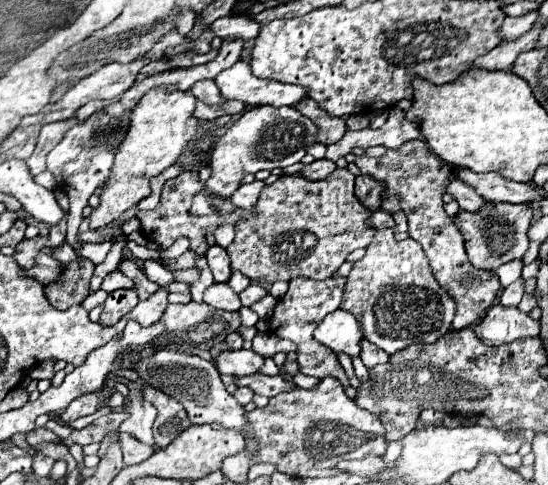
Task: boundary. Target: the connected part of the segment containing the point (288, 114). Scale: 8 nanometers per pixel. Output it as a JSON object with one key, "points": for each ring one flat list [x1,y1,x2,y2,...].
{"points":[[257,106,241,114,241,118,217,140,215,150,211,154,211,176,203,184,203,190,195,196,191,204,191,214,215,214,215,206,211,198,231,198,231,194,239,188,239,182,247,174,255,174,259,170,275,170,287,168,291,164,301,162,305,156,305,148,315,144,317,126,301,116,297,110,283,106]]}

